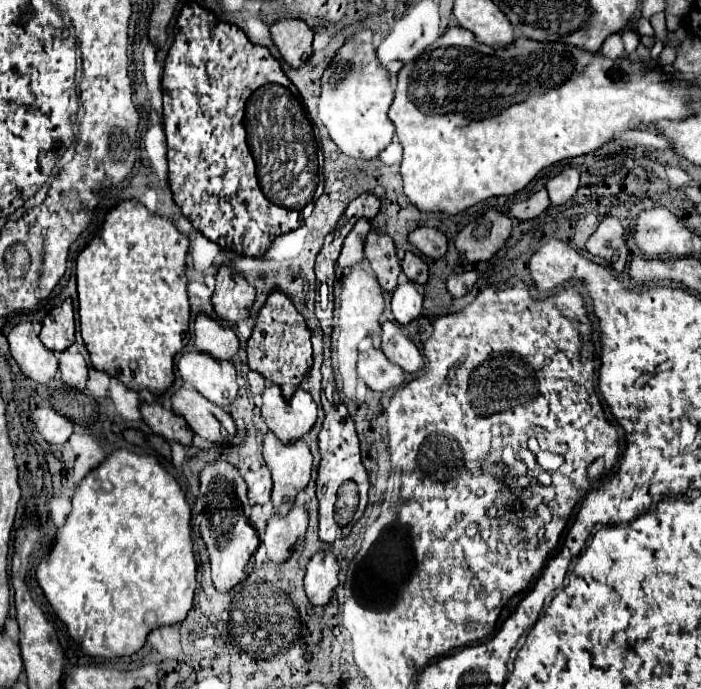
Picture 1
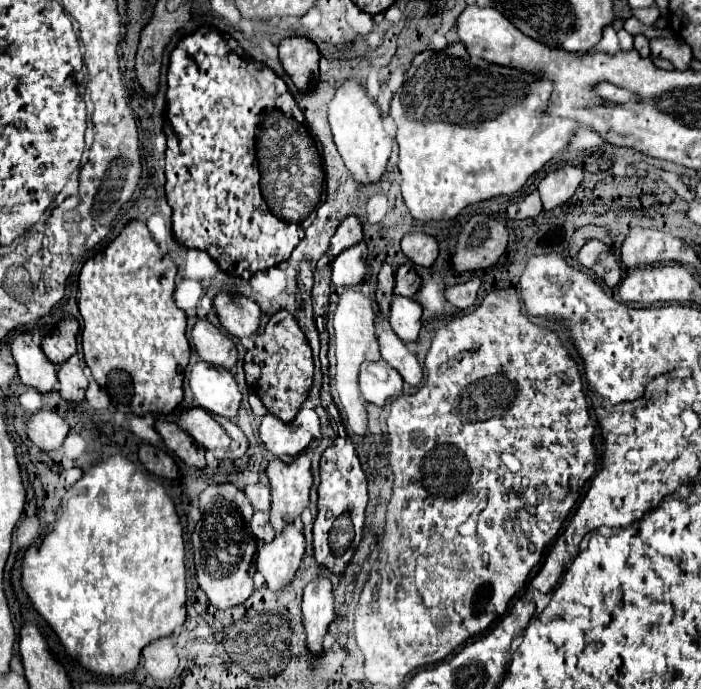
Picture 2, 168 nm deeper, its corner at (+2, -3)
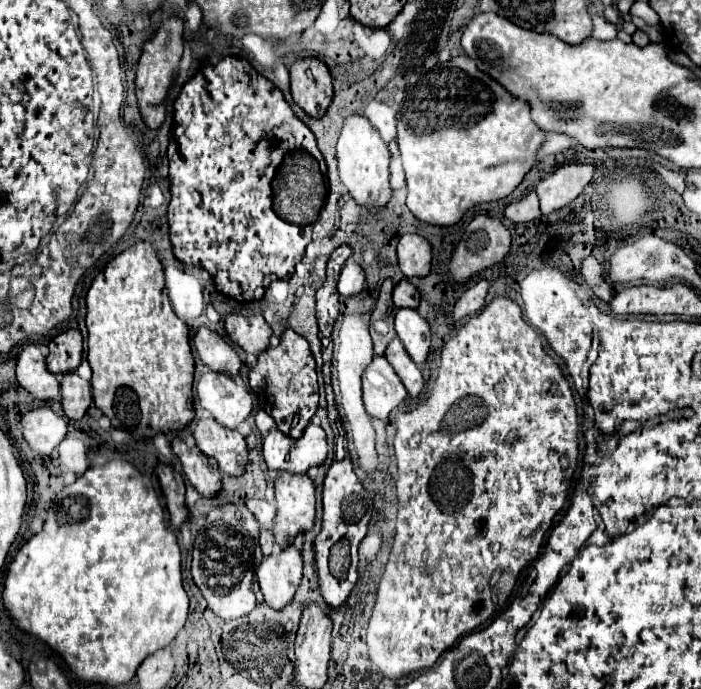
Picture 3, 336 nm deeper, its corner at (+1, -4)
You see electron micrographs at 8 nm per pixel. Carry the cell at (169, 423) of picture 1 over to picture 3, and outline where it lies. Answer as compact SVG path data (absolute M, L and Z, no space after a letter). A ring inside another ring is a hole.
M182 439L172 441L172 451L180 459L186 481L206 499L214 499L222 489L222 471L214 459L202 455L196 447L188 447Z

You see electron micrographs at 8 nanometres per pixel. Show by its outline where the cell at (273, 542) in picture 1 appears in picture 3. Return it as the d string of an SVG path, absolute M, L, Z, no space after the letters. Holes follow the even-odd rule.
M290 545L276 555L264 557L258 571L258 583L264 595L264 601L280 611L294 597L300 579L302 579L302 555Z

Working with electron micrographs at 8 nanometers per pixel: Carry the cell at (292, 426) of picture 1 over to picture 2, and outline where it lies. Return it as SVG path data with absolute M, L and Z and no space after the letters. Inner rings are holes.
M301 408L293 422L281 422L275 414L265 414L259 436L267 450L283 462L293 462L305 448L315 448L321 440L319 416L315 410Z

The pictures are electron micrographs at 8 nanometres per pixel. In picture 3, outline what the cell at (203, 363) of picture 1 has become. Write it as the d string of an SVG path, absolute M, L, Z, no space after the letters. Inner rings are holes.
M206 371L200 377L198 397L202 407L228 429L236 429L254 409L252 395L244 385L236 383L228 375L214 371Z

